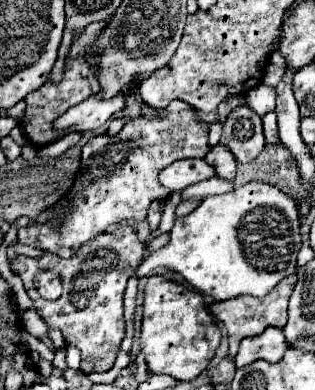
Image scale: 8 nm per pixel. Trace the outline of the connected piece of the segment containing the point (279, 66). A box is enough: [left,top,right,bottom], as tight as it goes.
[263,54,285,86]

